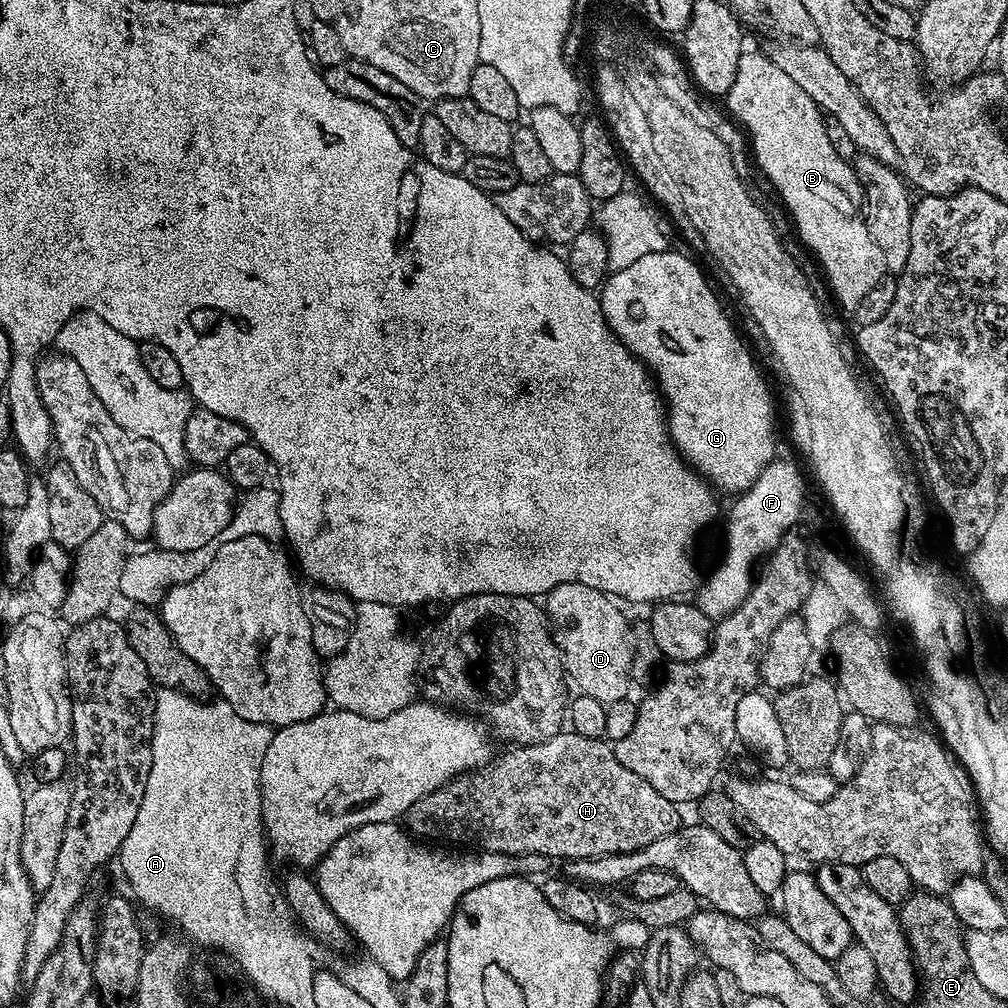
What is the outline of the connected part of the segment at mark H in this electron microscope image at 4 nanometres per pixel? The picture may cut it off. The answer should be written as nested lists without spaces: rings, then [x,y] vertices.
[[[561,730],[548,740],[543,740],[541,744],[512,746],[507,750],[509,752],[504,752],[501,756],[499,753],[487,764],[483,764],[481,768],[473,768],[471,772],[464,772],[460,776],[455,776],[453,780],[445,782],[442,788],[418,798],[418,802],[414,802],[414,806],[410,806],[402,817],[407,831],[413,837],[429,836],[432,840],[444,840],[449,836],[452,840],[461,840],[464,844],[472,844],[468,846],[479,846],[486,852],[501,852],[511,856],[521,856],[522,854],[542,854],[549,858],[560,856],[559,859],[565,861],[574,858],[594,858],[602,854],[626,854],[634,850],[642,850],[646,846],[650,846],[650,842],[658,842],[658,838],[666,838],[666,834],[674,834],[682,826],[681,809],[677,805],[671,804],[666,798],[662,798],[662,794],[658,794],[658,790],[654,790],[654,786],[650,786],[650,782],[645,782],[642,778],[638,778],[638,774],[626,770],[626,766],[622,766],[622,762],[618,762],[615,747],[607,739],[595,740],[571,730]]]

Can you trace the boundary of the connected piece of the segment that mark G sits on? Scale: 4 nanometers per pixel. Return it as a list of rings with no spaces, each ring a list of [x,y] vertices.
[[[651,252],[626,266],[626,270],[612,272],[598,295],[609,332],[643,360],[648,369],[666,405],[668,434],[676,451],[713,489],[731,494],[746,491],[777,455],[776,408],[761,365],[754,359],[745,337],[736,333],[731,318],[724,313],[715,290],[708,285],[699,266],[680,252]]]

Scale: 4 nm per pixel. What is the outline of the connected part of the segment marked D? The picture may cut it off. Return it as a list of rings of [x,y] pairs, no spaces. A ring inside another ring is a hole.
[[[559,584],[547,593],[547,600],[546,615],[558,633],[567,679],[571,683],[573,680],[583,695],[606,706],[625,699],[630,692],[632,642],[630,628],[628,632],[628,624],[620,613],[621,605],[604,592],[581,584]]]

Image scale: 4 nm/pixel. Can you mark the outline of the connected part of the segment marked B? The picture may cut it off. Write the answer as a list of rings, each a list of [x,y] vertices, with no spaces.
[[[745,50],[738,58],[738,74],[734,74],[734,86],[730,86],[726,103],[740,119],[741,126],[748,128],[756,164],[764,171],[765,178],[776,187],[780,195],[779,203],[786,209],[799,243],[811,253],[815,263],[822,269],[823,279],[835,303],[854,310],[858,302],[862,302],[860,294],[867,294],[874,287],[874,282],[879,281],[874,268],[876,252],[864,225],[862,189],[856,178],[856,169],[849,161],[840,158],[830,146],[826,138],[825,117],[820,107],[810,98],[810,94],[806,94],[806,90],[802,90],[802,86],[798,86],[798,82],[794,82],[794,78],[789,78],[765,53],[763,56],[752,50]]]

